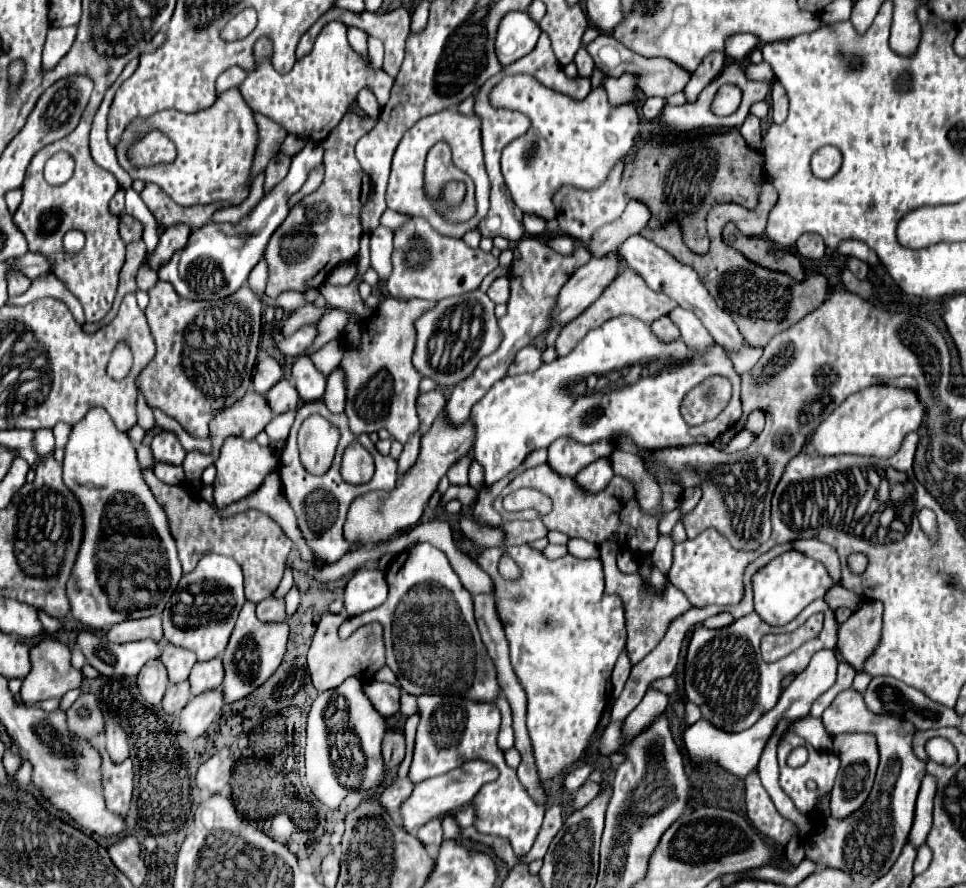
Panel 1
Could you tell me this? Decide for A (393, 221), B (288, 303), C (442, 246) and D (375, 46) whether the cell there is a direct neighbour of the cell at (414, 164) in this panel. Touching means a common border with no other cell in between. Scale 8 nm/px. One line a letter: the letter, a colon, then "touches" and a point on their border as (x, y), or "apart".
A: touches (400, 212)
B: apart
C: touches (436, 229)
D: apart

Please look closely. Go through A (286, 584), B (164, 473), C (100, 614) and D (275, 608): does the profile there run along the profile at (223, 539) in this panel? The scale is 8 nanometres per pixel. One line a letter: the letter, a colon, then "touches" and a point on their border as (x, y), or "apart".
A: touches (281, 578)
B: touches (165, 481)
C: touches (165, 516)
D: touches (264, 598)

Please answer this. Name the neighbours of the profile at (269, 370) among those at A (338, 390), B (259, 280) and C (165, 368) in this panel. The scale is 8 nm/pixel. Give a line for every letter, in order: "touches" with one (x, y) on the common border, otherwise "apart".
A: apart
B: apart
C: touches (253, 371)

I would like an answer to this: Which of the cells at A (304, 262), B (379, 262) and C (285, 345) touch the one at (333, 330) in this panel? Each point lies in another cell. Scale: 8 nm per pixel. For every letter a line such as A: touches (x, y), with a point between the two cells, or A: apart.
A: apart
B: apart
C: touches (313, 341)

